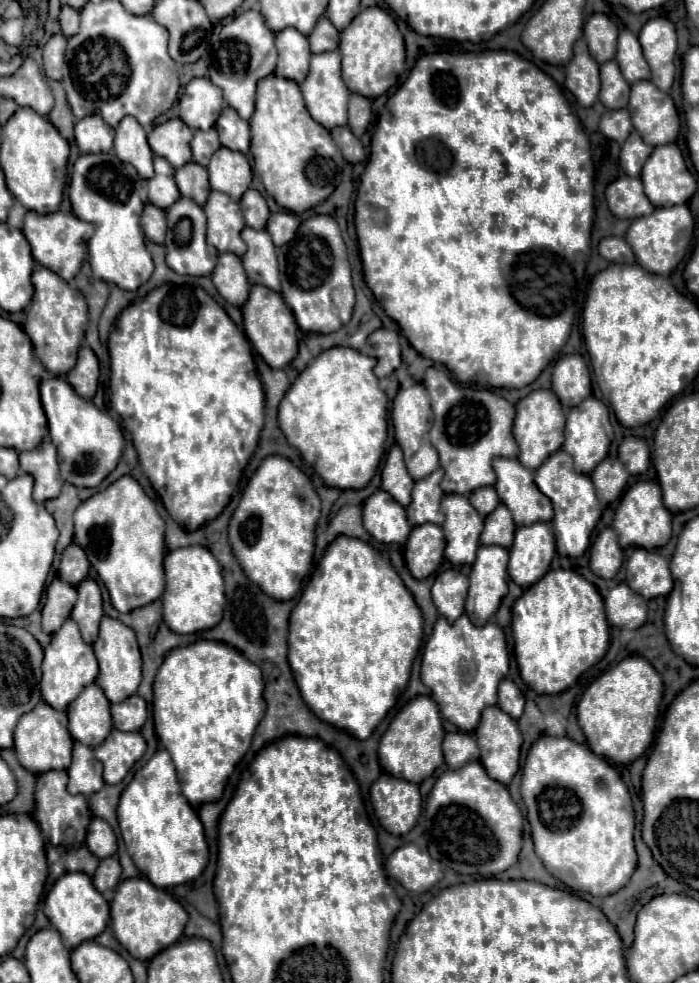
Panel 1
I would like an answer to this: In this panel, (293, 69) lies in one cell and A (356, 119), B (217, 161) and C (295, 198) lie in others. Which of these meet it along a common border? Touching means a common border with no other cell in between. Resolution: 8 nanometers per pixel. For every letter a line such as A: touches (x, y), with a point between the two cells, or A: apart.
A: apart
B: apart
C: touches (287, 78)

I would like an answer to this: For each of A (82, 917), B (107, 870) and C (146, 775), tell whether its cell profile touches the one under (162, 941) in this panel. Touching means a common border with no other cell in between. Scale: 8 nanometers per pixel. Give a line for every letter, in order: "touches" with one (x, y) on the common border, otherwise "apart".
A: touches (109, 911)
B: touches (116, 886)
C: touches (153, 884)

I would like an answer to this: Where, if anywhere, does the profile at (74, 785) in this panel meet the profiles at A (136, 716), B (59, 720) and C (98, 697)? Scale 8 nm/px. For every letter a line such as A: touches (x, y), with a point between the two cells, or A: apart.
A: apart
B: touches (71, 755)
C: touches (84, 744)

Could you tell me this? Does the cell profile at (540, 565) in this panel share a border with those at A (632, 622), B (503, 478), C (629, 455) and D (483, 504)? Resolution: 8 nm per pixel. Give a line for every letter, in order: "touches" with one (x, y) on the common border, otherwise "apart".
A: apart
B: touches (533, 523)
C: apart
D: apart

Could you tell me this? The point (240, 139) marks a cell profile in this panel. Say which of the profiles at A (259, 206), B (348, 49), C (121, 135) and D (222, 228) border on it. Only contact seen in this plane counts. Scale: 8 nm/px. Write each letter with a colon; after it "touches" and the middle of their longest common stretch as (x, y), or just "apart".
A: apart
B: apart
C: apart
D: apart

